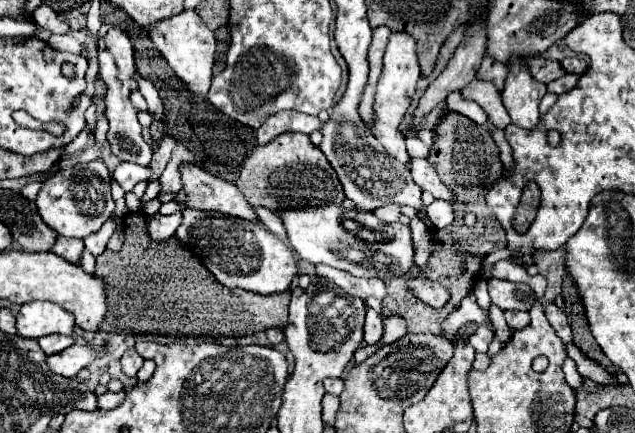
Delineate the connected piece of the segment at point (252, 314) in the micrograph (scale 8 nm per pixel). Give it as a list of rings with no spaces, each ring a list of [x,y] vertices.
[[[143,211],[127,213],[123,217],[125,225],[125,243],[119,253],[105,251],[95,265],[95,275],[105,281],[107,289],[107,313],[103,321],[99,323],[99,331],[107,333],[127,333],[127,335],[171,335],[171,337],[199,337],[199,335],[211,335],[211,337],[239,337],[249,335],[257,331],[265,331],[269,327],[283,329],[287,323],[287,307],[289,307],[289,293],[273,293],[273,295],[259,295],[251,291],[241,289],[229,289],[221,285],[213,273],[193,255],[193,253],[177,253],[177,247],[181,247],[175,239],[165,241],[171,247],[155,247],[163,241],[149,239],[147,233],[147,217]]]

